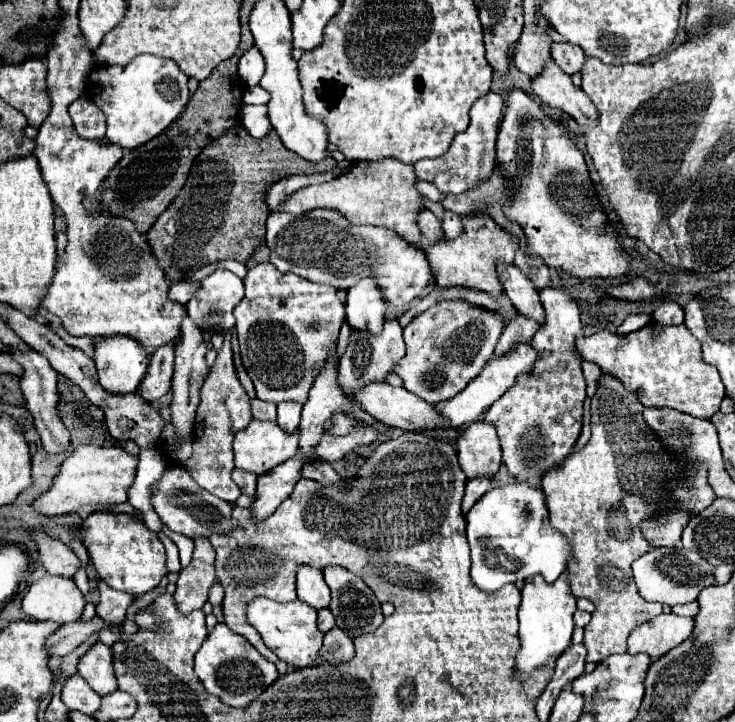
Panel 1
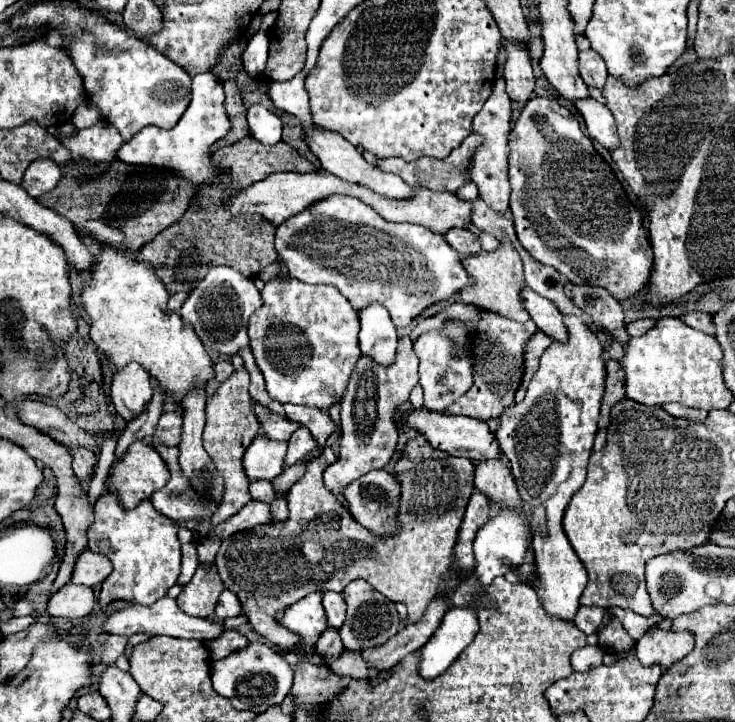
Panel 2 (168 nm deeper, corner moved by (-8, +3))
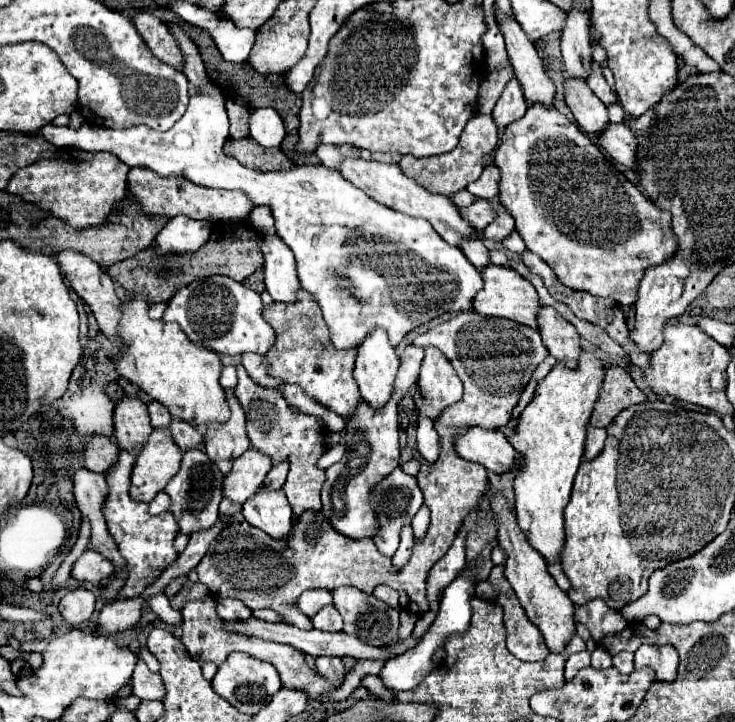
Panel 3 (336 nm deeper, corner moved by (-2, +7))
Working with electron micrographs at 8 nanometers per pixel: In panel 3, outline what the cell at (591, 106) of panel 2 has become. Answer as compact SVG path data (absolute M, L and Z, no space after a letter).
M610 124L600 136L598 144L620 164L636 170L636 138L630 126Z

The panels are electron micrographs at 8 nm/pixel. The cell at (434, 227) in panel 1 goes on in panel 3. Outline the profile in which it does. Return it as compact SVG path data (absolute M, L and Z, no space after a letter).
M464 240L464 242L460 244L460 248L462 248L462 252L466 254L466 258L468 258L478 270L490 266L490 252L488 252L488 248L486 248L480 240Z

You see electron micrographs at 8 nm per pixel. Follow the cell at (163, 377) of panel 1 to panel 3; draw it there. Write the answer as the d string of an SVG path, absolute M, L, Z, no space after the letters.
M120 450L118 464L106 472L106 482L110 488L110 494L108 494L106 504L104 504L104 518L108 524L110 536L116 540L120 554L128 562L128 576L126 576L124 588L120 590L120 598L140 596L144 592L144 588L148 588L178 558L178 554L172 546L174 538L178 536L178 524L172 518L172 514L166 512L166 514L150 516L148 504L146 502L134 502L128 494L130 470L134 468L134 462L136 462L136 456L132 452Z

